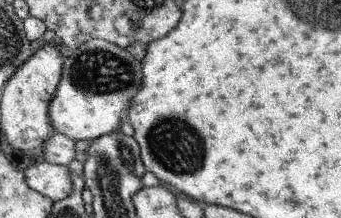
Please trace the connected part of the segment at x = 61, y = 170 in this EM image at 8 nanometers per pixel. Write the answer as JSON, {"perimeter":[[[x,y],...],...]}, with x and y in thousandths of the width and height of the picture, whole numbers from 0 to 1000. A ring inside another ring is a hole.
{"perimeter":[[[109,739],[97,743],[73,794],[91,867],[152,917],[191,913],[211,881],[211,794],[194,757]]]}

